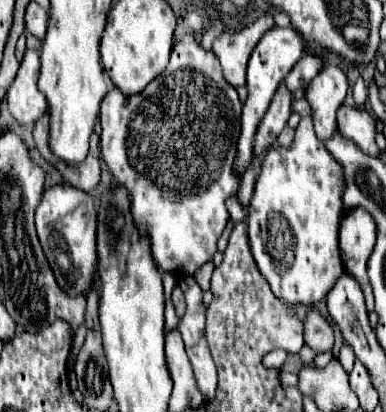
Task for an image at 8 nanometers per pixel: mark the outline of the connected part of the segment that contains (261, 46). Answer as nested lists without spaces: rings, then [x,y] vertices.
[[[278,26],[270,28],[268,32],[264,32],[262,40],[258,40],[248,60],[248,84],[246,84],[248,100],[244,102],[244,110],[242,110],[242,134],[238,138],[238,158],[236,158],[236,168],[240,174],[244,174],[246,164],[252,160],[252,140],[254,140],[254,132],[260,118],[264,116],[276,88],[280,86],[284,76],[290,72],[290,68],[302,58],[302,54],[304,54],[304,42],[294,28],[278,28]]]

